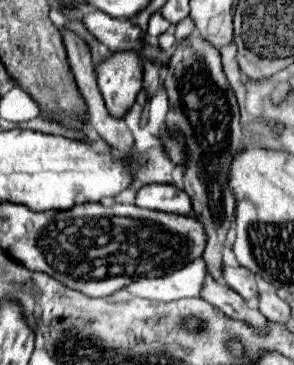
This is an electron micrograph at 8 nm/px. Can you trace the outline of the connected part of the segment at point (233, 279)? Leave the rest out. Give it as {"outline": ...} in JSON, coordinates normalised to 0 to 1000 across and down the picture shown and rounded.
{"outline":[[[755,729],[755,762],[776,784],[789,784],[810,805],[830,816],[864,816],[871,811],[871,778],[864,778],[864,751],[830,740],[823,729]]]}

